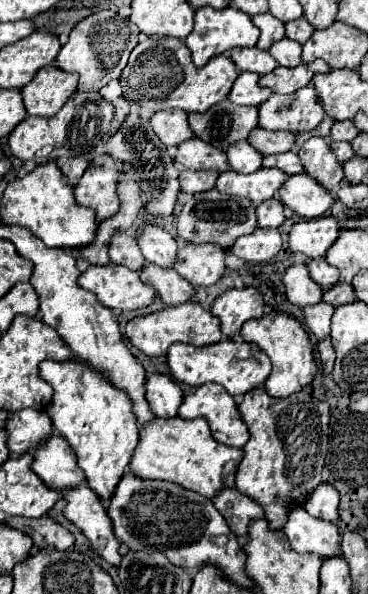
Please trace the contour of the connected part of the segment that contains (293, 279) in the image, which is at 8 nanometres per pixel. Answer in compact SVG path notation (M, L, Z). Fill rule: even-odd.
M305 265L289 267L283 277L283 285L287 291L289 303L301 309L307 305L317 305L323 297L323 289L317 283L313 283L313 279L309 279Z

